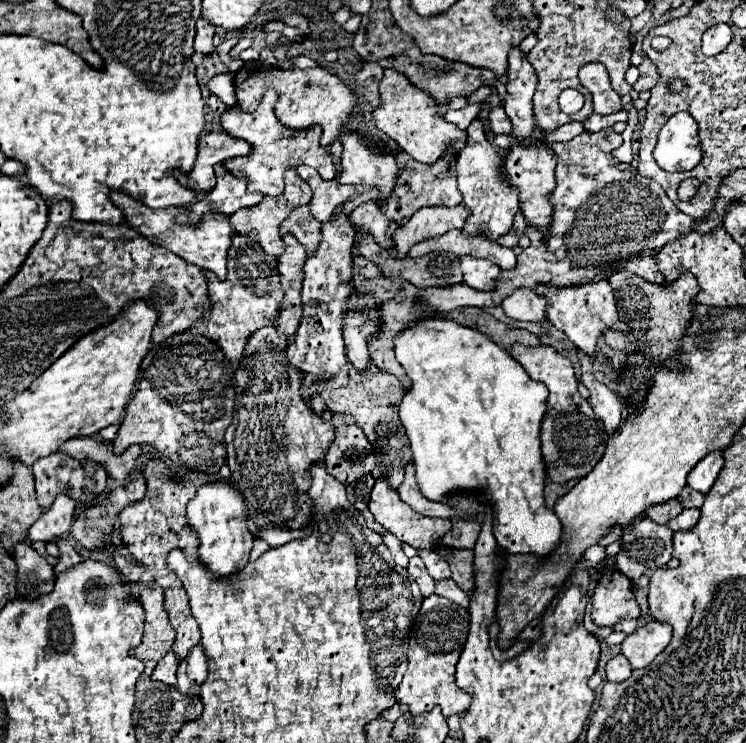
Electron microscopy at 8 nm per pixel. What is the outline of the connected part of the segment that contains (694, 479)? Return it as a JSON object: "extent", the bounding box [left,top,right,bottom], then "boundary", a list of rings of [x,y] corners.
{"extent":[687,452,723,494],"boundary":[[[709,452],[691,472],[687,478],[687,484],[703,494],[709,492],[709,488],[713,486],[713,482],[717,480],[721,468],[723,468],[723,456],[721,452]]]}

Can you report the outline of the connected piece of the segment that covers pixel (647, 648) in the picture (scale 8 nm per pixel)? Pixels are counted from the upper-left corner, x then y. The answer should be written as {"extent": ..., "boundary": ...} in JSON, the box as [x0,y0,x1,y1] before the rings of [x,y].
{"extent":[621,620,671,668],"boundary":[[[651,620],[639,626],[633,634],[629,634],[623,640],[621,652],[627,656],[631,668],[645,668],[655,660],[659,652],[665,650],[669,640],[671,640],[671,626]]]}

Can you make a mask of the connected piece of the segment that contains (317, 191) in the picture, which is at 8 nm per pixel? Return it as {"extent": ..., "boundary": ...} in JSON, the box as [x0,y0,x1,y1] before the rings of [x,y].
{"extent":[297,166,355,222],"boundary":[[[297,166],[297,174],[311,186],[313,190],[313,198],[311,198],[311,214],[319,220],[319,222],[327,222],[335,208],[345,204],[353,194],[355,188],[353,186],[345,186],[339,184],[337,178],[333,180],[323,180],[311,166]]]}

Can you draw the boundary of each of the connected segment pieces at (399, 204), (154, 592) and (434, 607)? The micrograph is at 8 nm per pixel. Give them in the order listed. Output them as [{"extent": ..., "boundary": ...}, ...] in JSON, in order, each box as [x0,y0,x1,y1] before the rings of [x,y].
[{"extent":[385,149,461,226],"boundary":[[[451,149],[447,151],[445,156],[441,156],[435,164],[423,164],[410,159],[397,176],[395,192],[391,192],[391,200],[387,200],[385,214],[389,216],[389,220],[395,220],[399,226],[403,226],[413,216],[413,212],[417,212],[423,206],[429,206],[429,204],[455,206],[455,204],[459,204],[461,192],[457,190],[455,164],[457,164],[457,154],[454,154]]]},{"extent":[131,586,175,662],"boundary":[[[143,586],[141,604],[145,608],[145,634],[141,644],[131,652],[143,662],[157,662],[171,650],[175,640],[175,632],[171,632],[171,624],[163,608],[163,590],[159,586]]]},{"extent":[395,594,471,716],"boundary":[[[435,594],[423,600],[419,616],[415,618],[415,624],[411,628],[409,652],[407,652],[409,666],[401,684],[395,690],[397,702],[407,704],[413,716],[429,712],[435,704],[441,706],[443,716],[461,714],[471,704],[471,696],[455,684],[455,664],[467,640],[467,632],[469,632],[469,612],[465,608]]]}]

